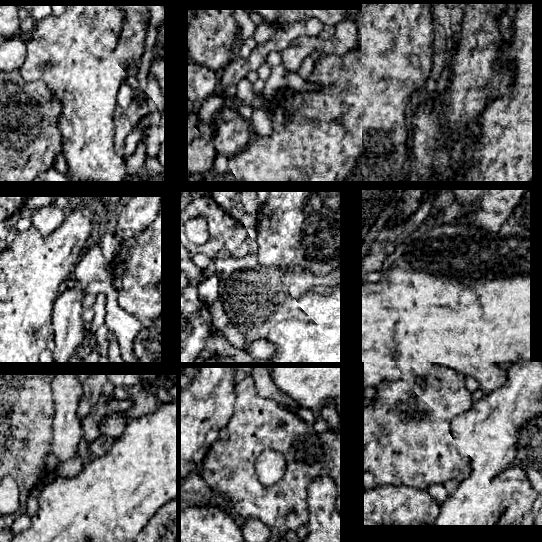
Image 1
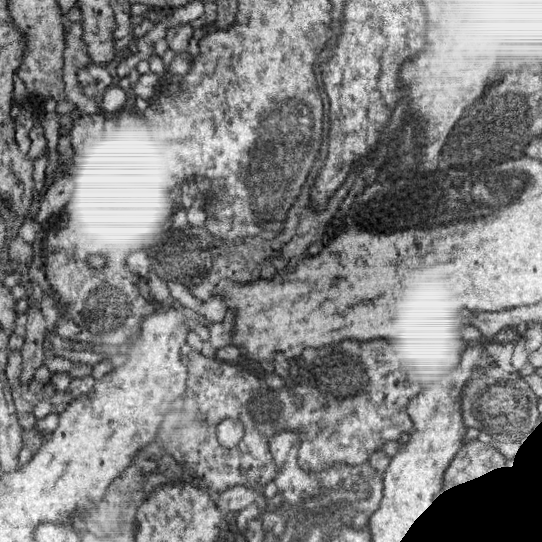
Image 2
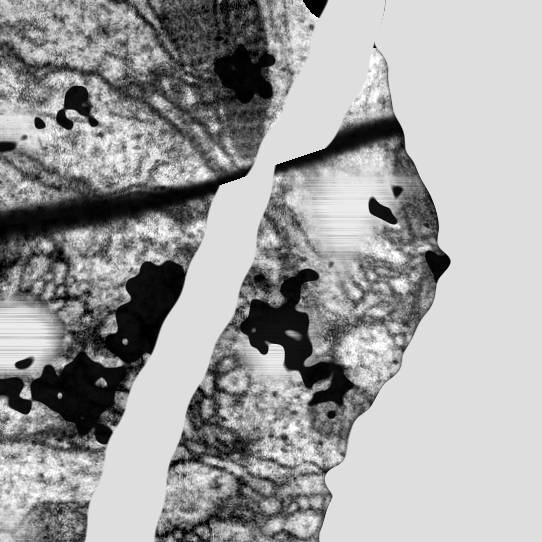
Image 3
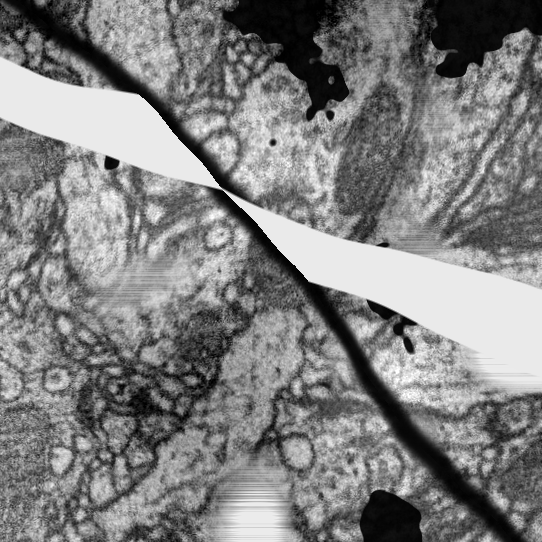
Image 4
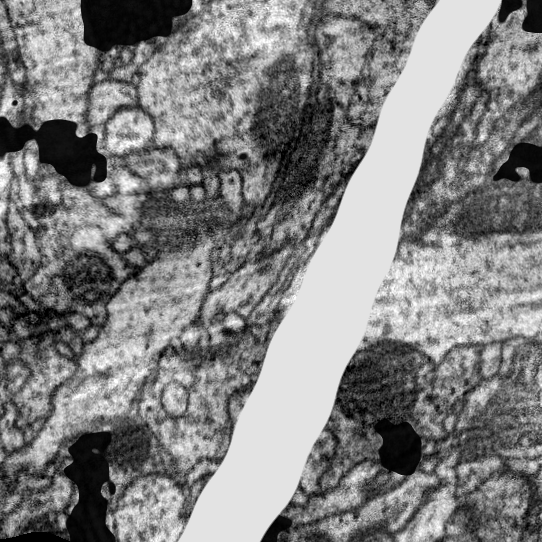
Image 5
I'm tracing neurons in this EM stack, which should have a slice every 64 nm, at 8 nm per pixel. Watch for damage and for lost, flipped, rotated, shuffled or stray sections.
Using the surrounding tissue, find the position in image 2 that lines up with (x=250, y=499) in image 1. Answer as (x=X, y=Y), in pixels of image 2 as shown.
(x=216, y=466)

